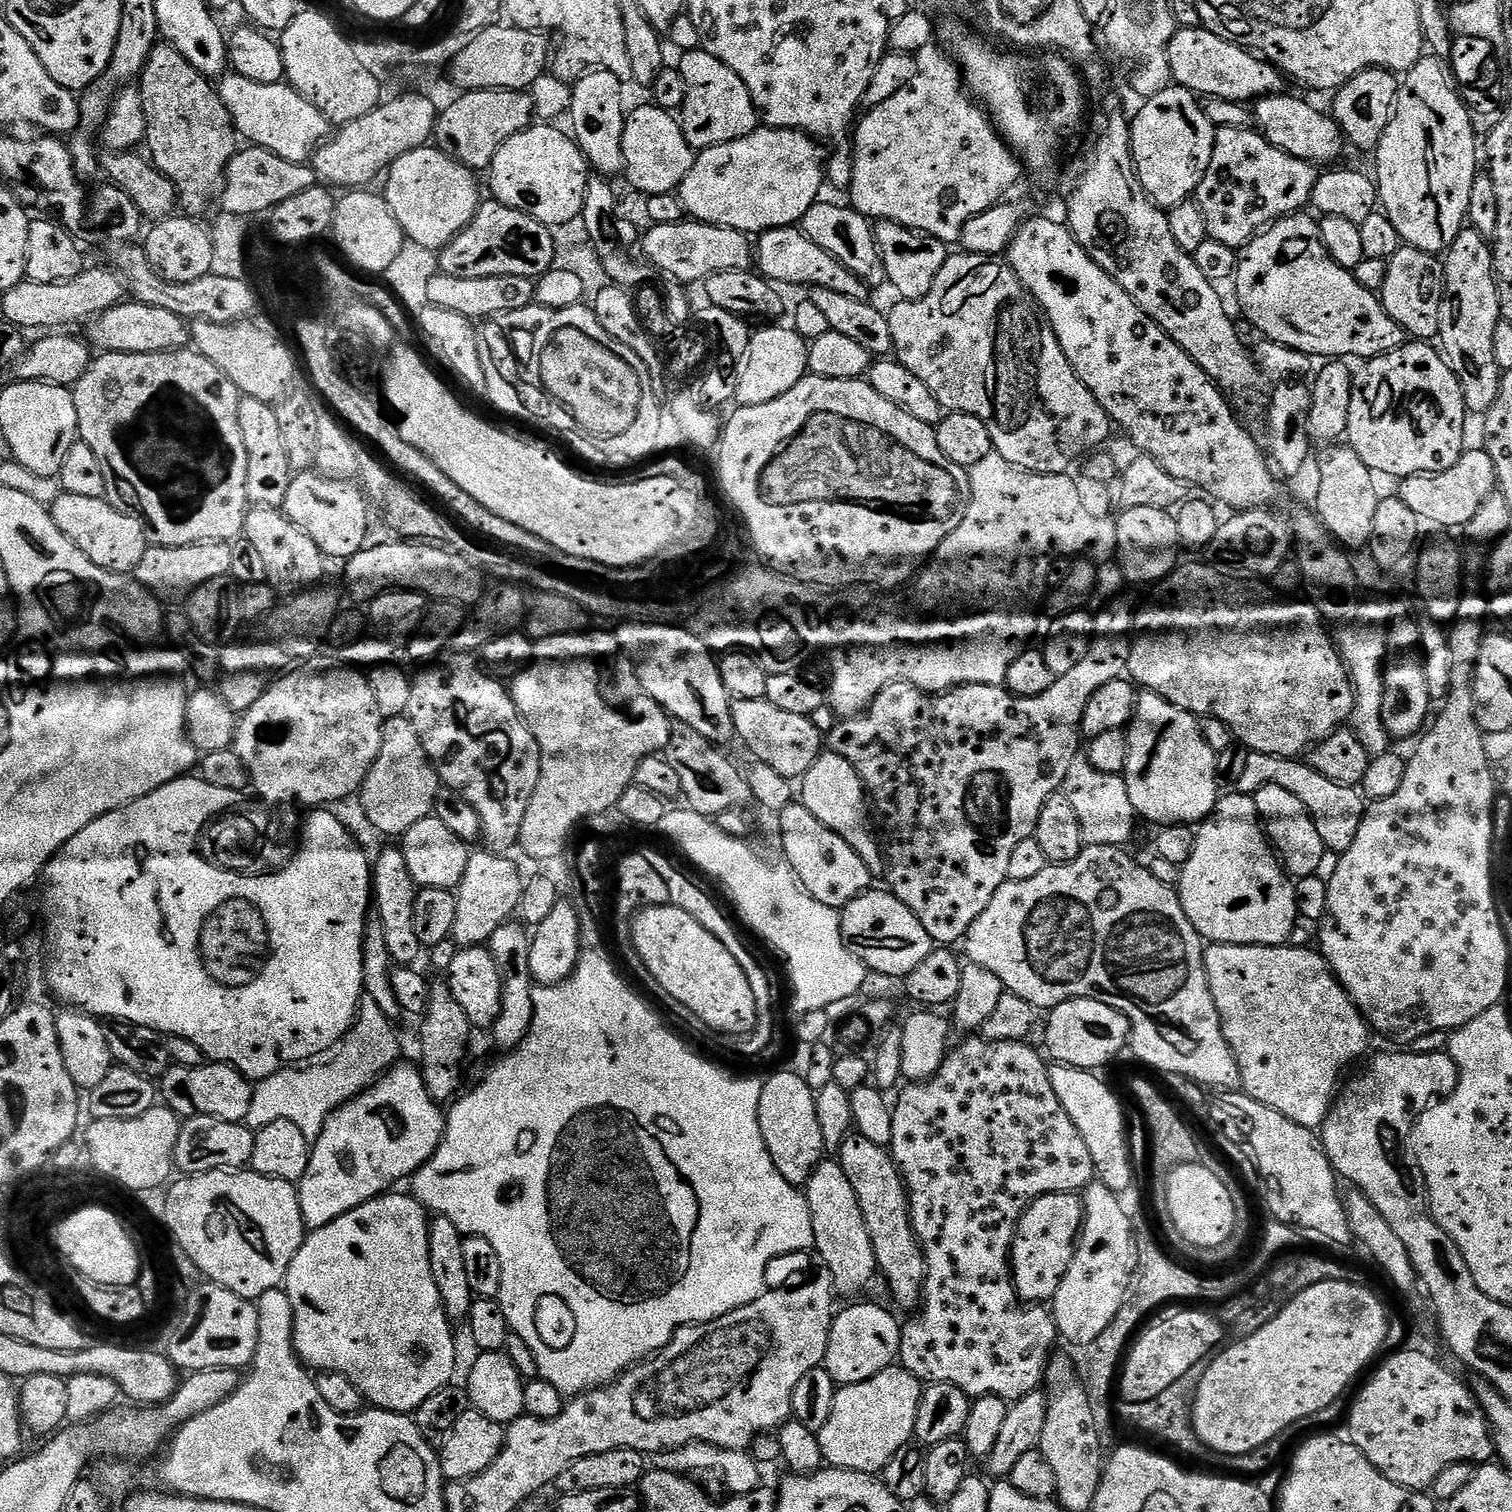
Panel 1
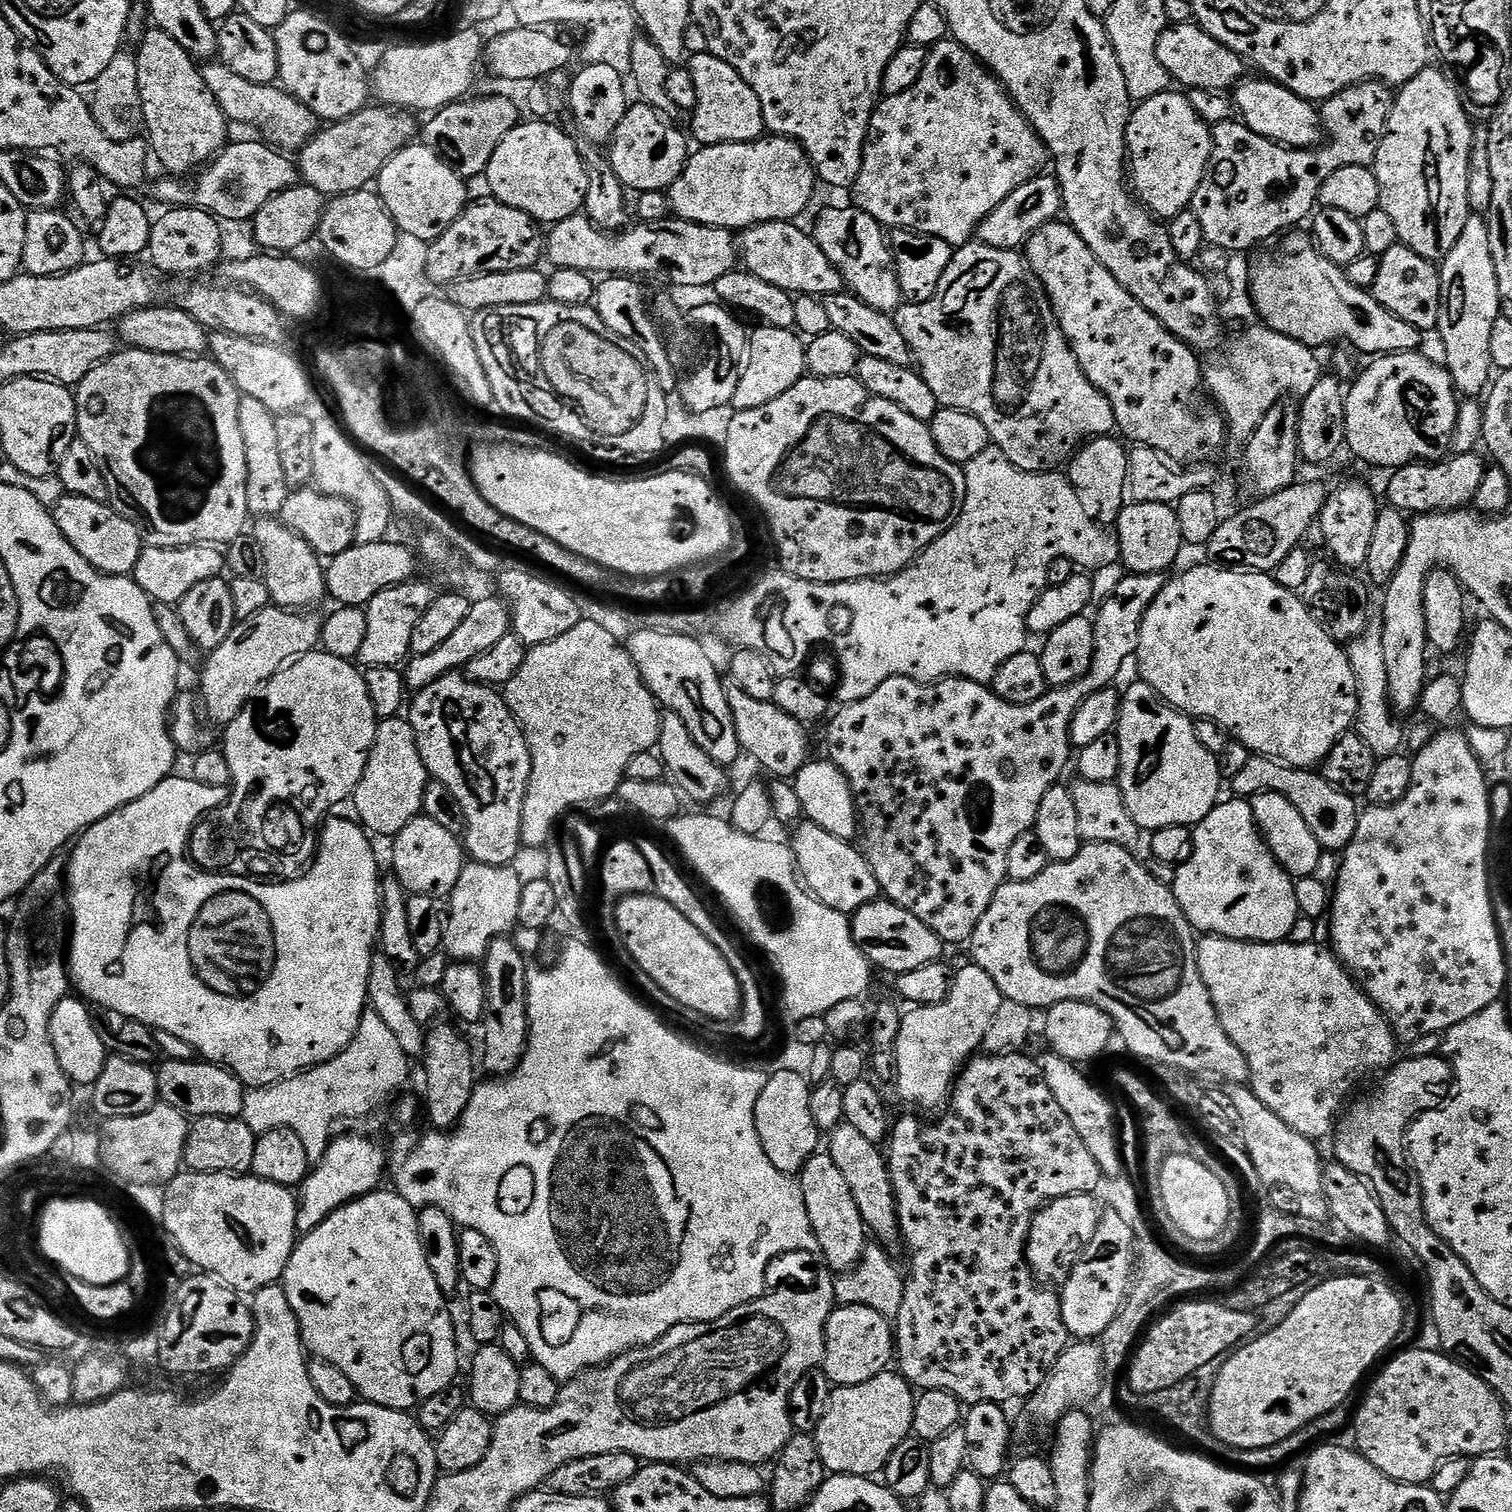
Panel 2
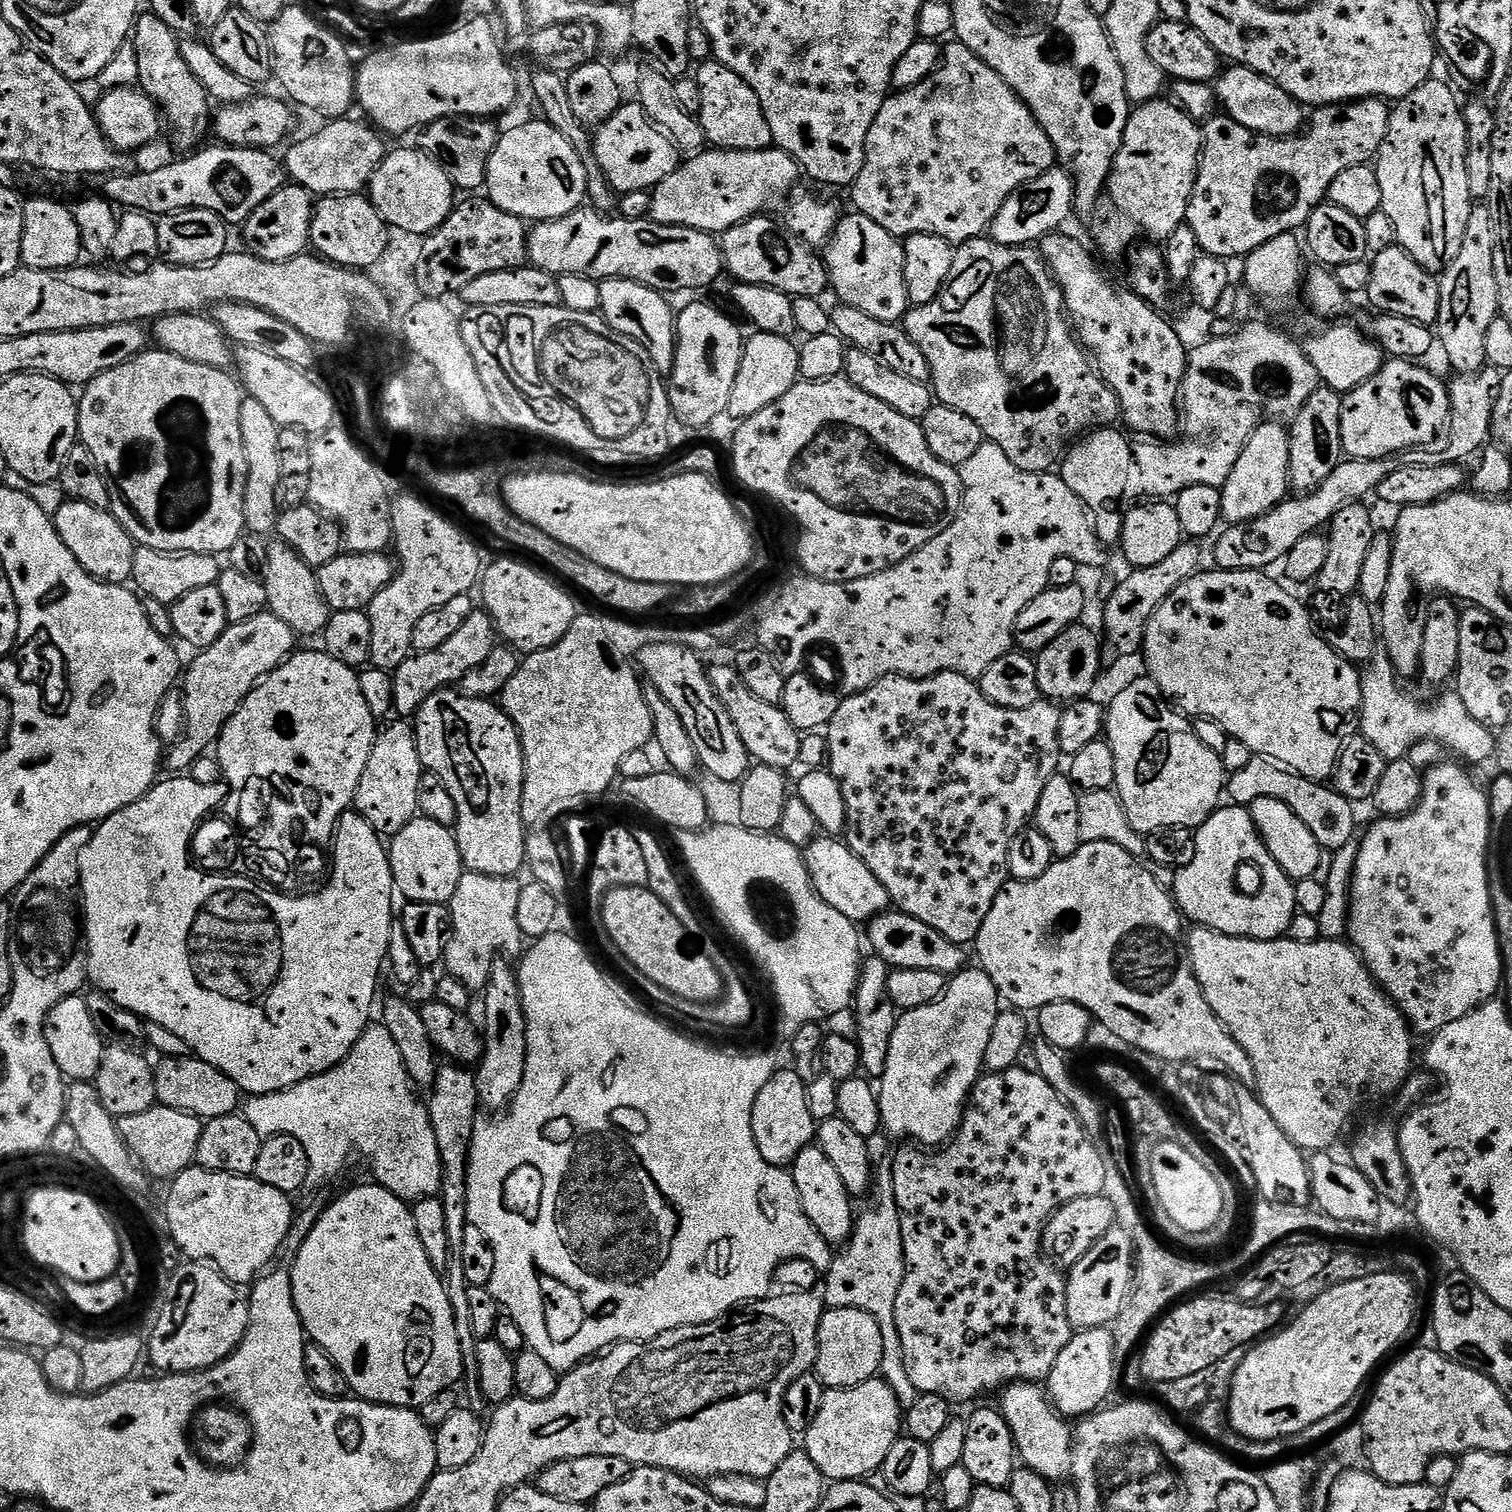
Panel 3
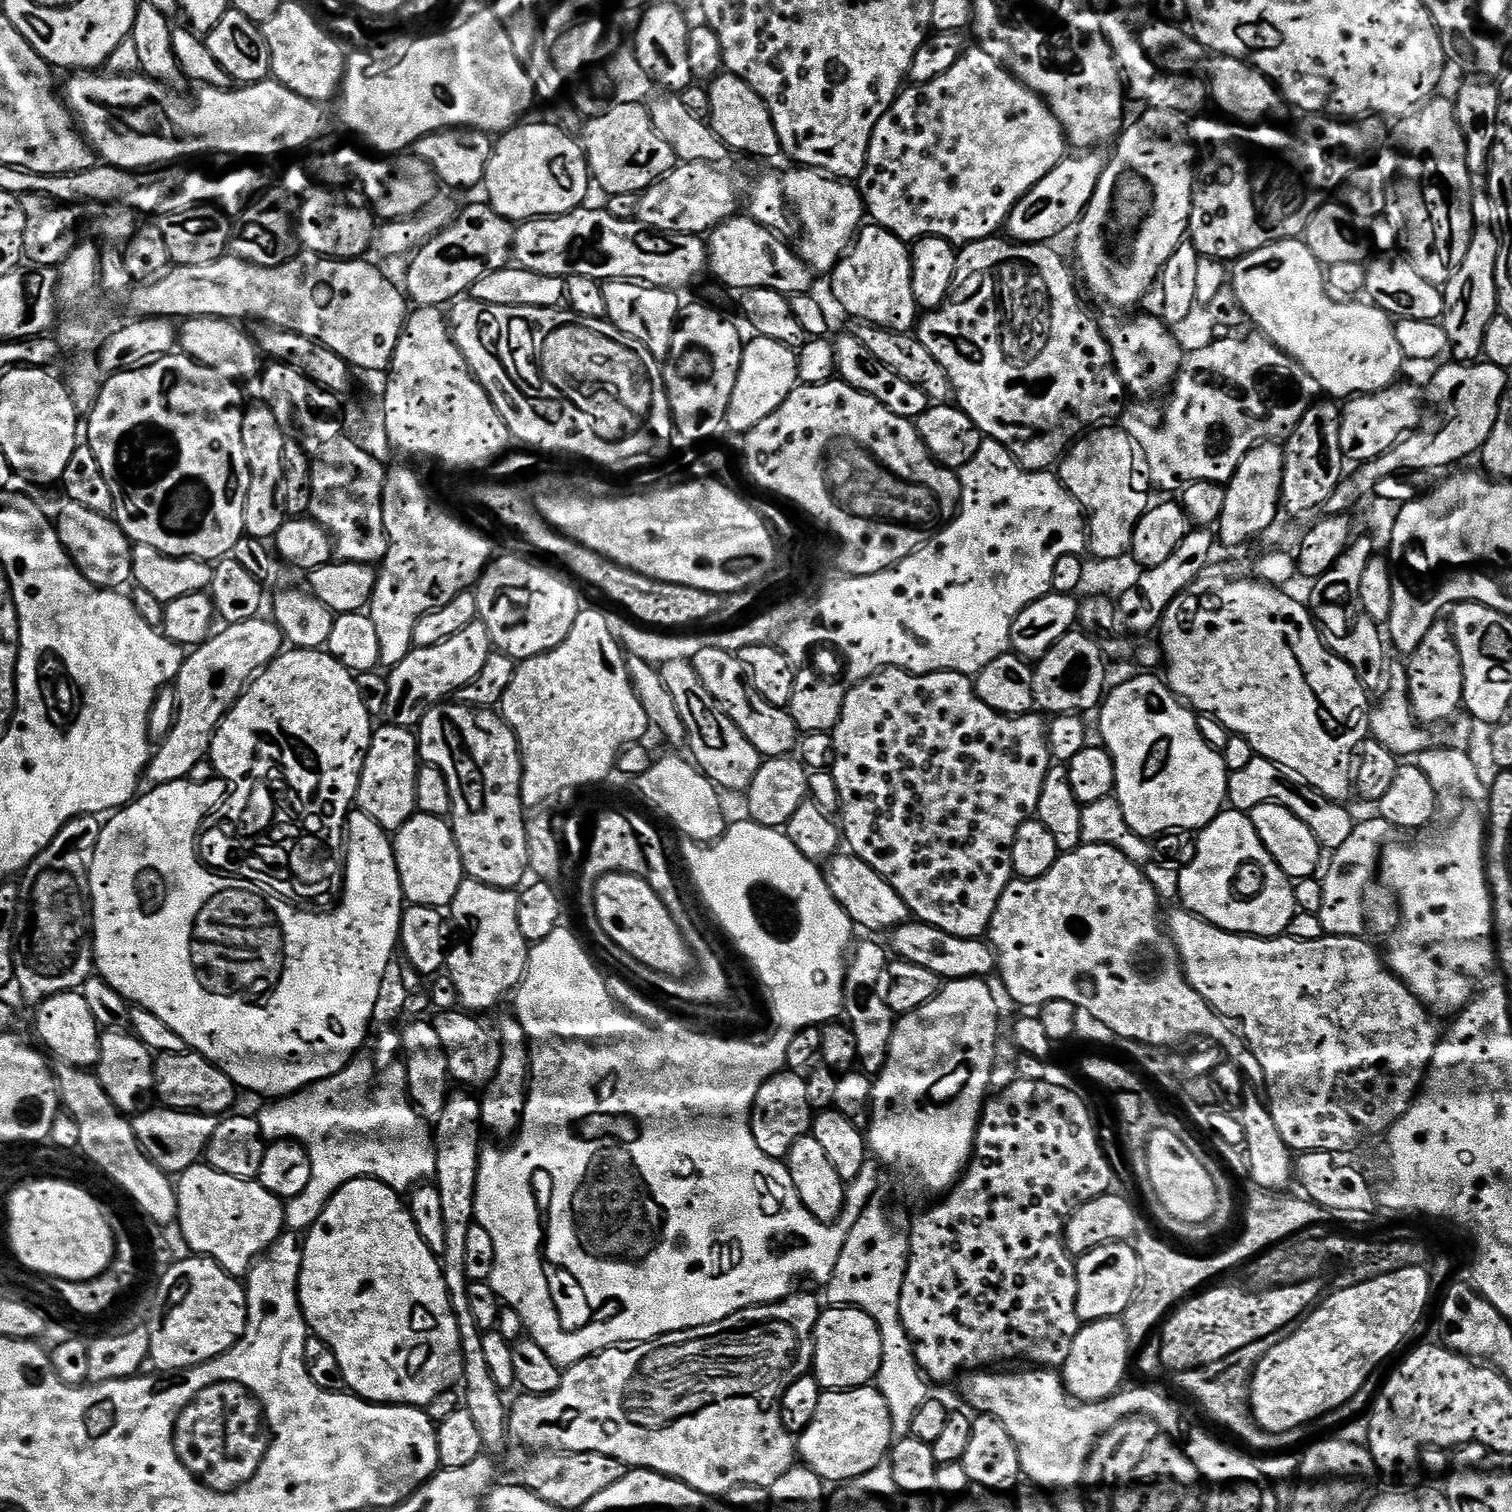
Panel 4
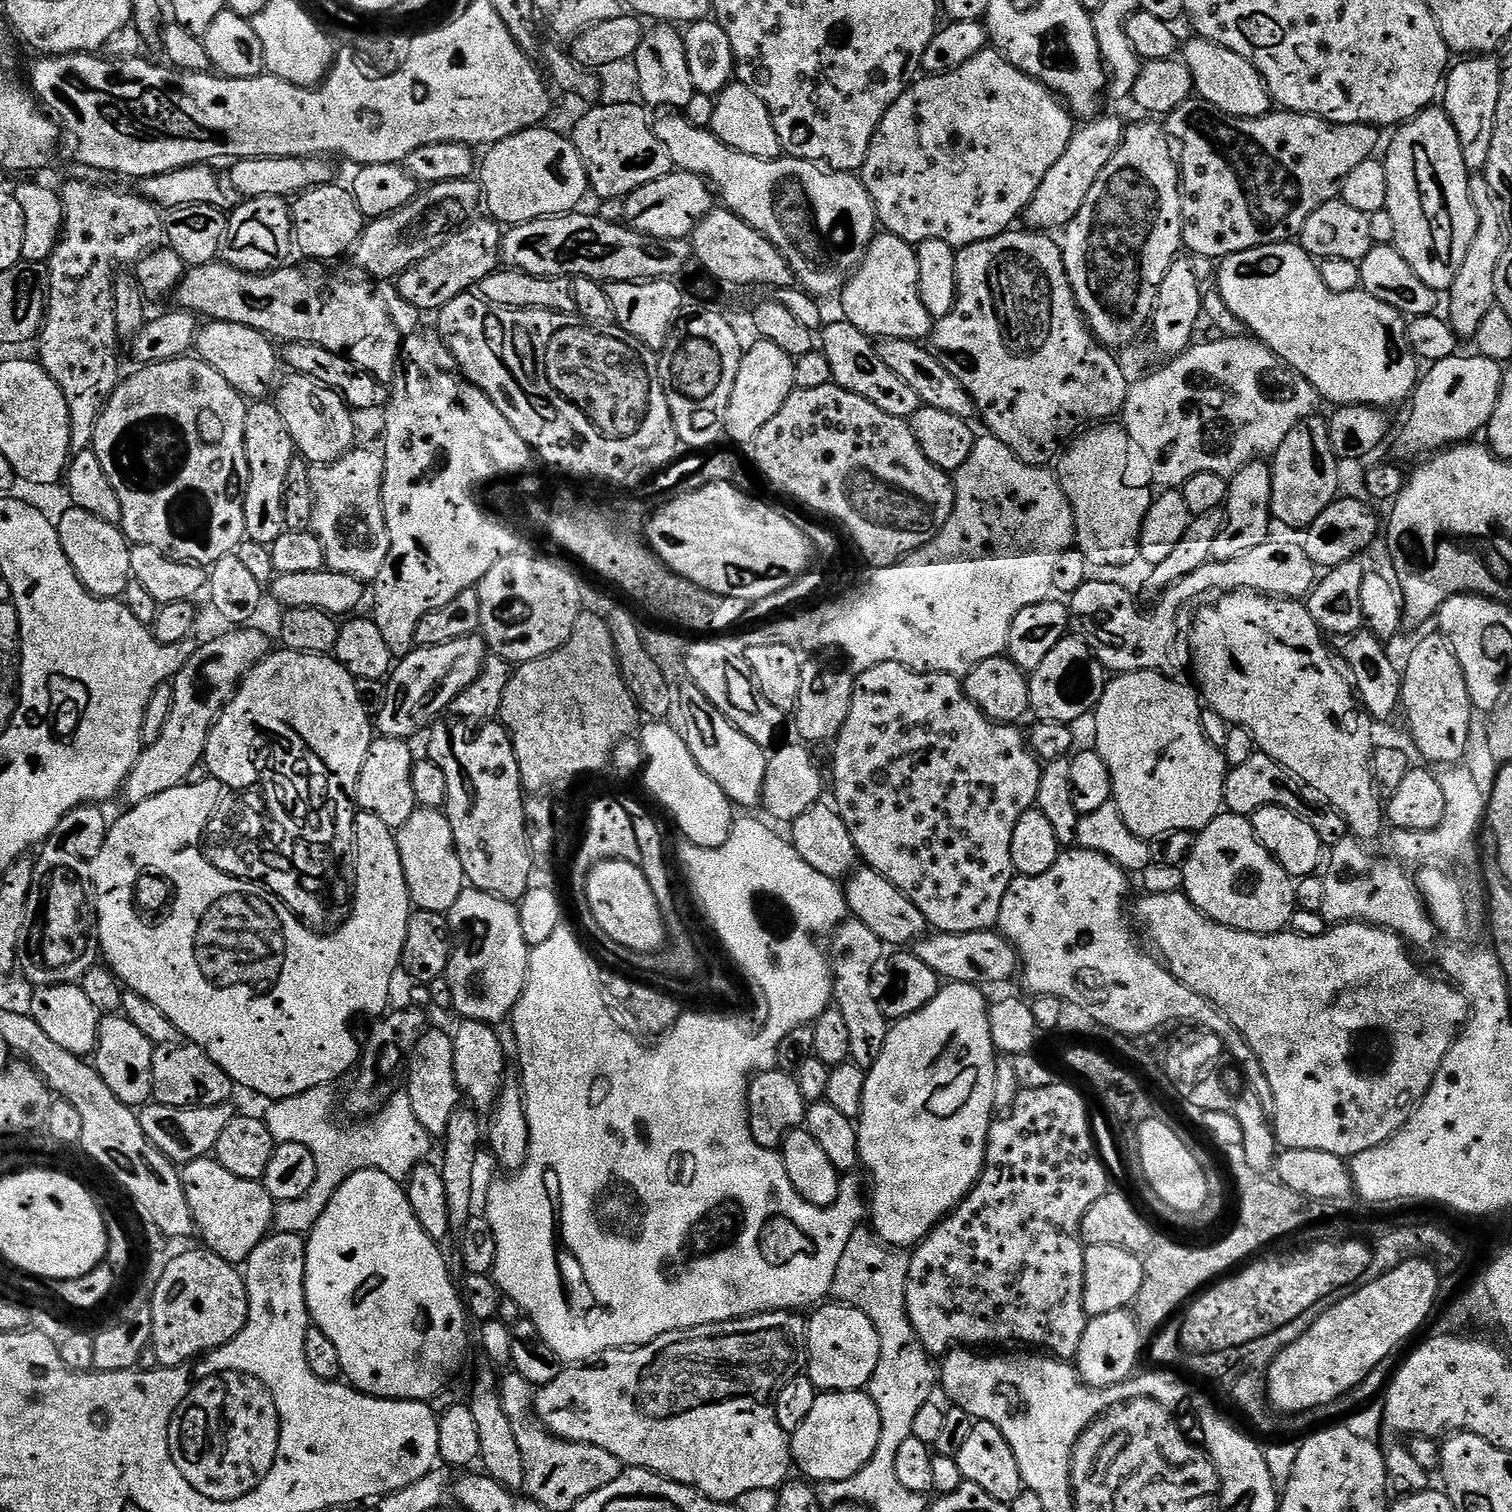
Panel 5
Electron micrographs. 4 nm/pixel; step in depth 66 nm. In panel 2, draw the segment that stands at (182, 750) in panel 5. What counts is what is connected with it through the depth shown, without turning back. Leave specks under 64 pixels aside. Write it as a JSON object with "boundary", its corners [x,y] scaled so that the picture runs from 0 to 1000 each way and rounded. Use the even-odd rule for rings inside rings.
{"boundary":[[[179,401],[176,403],[173,403],[173,406],[168,406],[168,409],[158,411],[156,415],[152,417],[152,422],[149,422],[149,425],[147,425],[147,427],[137,432],[136,437],[138,437],[136,438],[135,442],[132,444],[132,460],[135,462],[134,470],[141,479],[150,480],[152,478],[155,478],[155,475],[157,475],[159,470],[168,462],[169,458],[175,454],[175,452],[182,444],[185,444],[191,438],[196,437],[203,431],[210,431],[213,410],[211,407],[210,408],[206,407],[209,406],[199,406],[196,403]]]}

